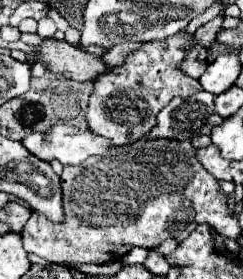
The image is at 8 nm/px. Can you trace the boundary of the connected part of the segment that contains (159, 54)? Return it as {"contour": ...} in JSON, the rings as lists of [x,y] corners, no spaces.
{"contour":[[[183,31],[165,39],[145,43],[139,51],[131,53],[127,61],[109,73],[103,73],[95,79],[95,91],[89,97],[87,107],[87,123],[95,135],[107,137],[111,145],[127,145],[141,137],[145,137],[157,123],[157,113],[175,97],[189,99],[191,95],[203,91],[197,79],[187,77],[179,71],[179,63],[189,51],[193,35],[185,35]]]}

